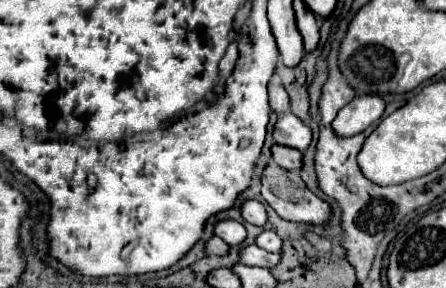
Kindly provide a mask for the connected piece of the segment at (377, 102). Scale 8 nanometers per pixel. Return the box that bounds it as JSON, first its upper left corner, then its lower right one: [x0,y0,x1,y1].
[333,95,385,137]

